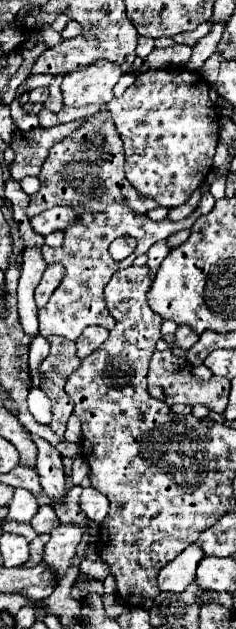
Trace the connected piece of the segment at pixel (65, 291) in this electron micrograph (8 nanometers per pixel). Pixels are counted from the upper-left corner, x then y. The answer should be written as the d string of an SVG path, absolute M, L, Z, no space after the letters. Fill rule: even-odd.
M206 190L200 204L198 204L198 208L188 218L178 220L178 222L172 222L168 218L162 220L162 222L154 222L148 216L136 214L128 206L122 206L122 204L112 204L104 212L90 212L90 210L84 210L84 208L74 208L82 222L72 224L72 226L66 228L64 244L60 248L48 248L46 244L42 246L44 262L46 264L62 264L64 266L64 278L62 278L60 286L52 292L48 304L42 310L38 310L40 334L44 338L52 336L52 334L58 334L58 336L64 336L68 340L78 340L82 330L92 326L92 324L98 324L98 326L104 326L106 330L112 330L114 328L114 318L108 314L108 310L104 306L104 300L102 300L104 298L102 290L104 290L106 282L112 278L112 274L122 270L124 266L130 266L134 256L146 254L152 244L168 238L170 234L174 234L178 230L192 228L196 218L202 216L202 214L208 214L212 210L212 206L214 206L214 198ZM118 236L132 236L138 242L136 250L122 262L114 262L108 254L108 244Z

